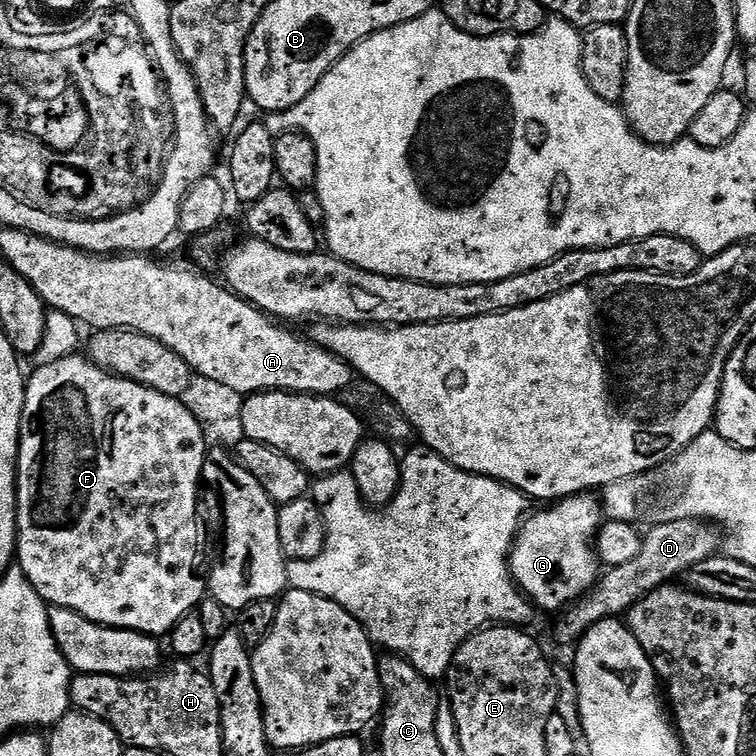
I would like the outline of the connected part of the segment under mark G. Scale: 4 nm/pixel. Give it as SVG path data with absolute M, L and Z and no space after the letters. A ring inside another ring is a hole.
M595 495L565 496L563 500L553 503L551 506L541 507L544 508L541 512L534 513L535 511L533 511L520 525L516 541L512 543L508 567L516 587L539 611L541 608L544 612L557 611L556 613L559 613L565 606L579 600L598 579L598 571L596 572L598 557L593 544L602 523L602 504L597 497L595 500L592 496Z

